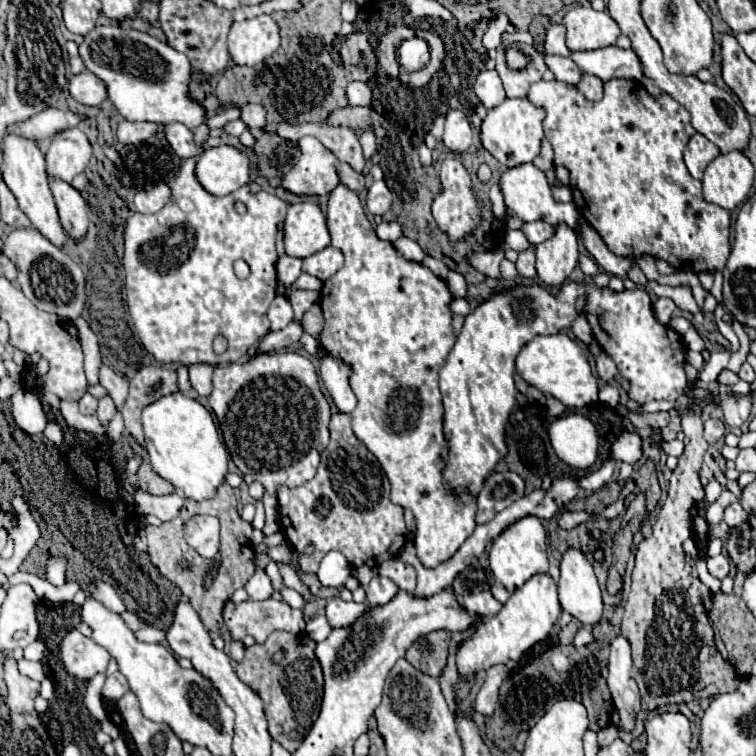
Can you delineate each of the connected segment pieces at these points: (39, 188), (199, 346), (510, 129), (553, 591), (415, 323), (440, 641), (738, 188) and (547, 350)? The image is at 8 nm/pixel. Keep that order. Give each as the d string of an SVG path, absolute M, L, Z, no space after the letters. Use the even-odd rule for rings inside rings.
M7 132L3 136L3 146L1 148L3 148L1 176L3 176L5 184L15 194L21 210L31 220L31 226L35 230L39 230L49 242L53 242L55 246L61 246L67 238L65 238L65 232L61 230L57 206L55 206L53 194L49 190L49 182L47 182L47 174L45 174L45 156L39 150L37 142L31 140L31 138L23 138L23 136L17 136L13 132Z
M195 158L183 162L173 188L171 202L165 204L157 214L139 214L135 212L125 226L125 294L127 308L133 322L133 330L139 336L143 348L153 354L153 358L161 364L231 364L247 356L249 348L255 346L267 332L267 308L275 298L277 288L277 226L285 220L287 204L269 192L251 194L249 186L239 188L239 196L223 196L217 198L209 194L195 178L193 166ZM235 200L247 206L245 214L235 210ZM243 258L251 274L247 280L239 280L233 274L233 262ZM225 336L229 342L229 350L221 356L213 352L213 338Z
M507 98L503 104L489 110L487 118L481 124L483 148L509 168L525 162L533 162L533 158L541 150L543 118L545 118L545 110L531 104L527 98L513 98L513 100Z
M535 574L521 588L517 588L505 606L487 622L483 622L457 652L459 674L477 674L495 664L507 664L509 660L519 660L533 644L547 638L555 620L561 614L561 604L557 598L557 584L549 574Z
M339 182L331 194L329 194L329 202L327 202L327 228L329 228L329 234L331 234L331 246L339 248L343 254L345 254L345 264L339 272L335 272L325 284L323 284L323 290L321 290L321 308L323 308L323 314L325 314L325 328L323 332L319 334L321 338L321 346L325 348L327 354L331 356L337 356L341 358L343 362L347 362L353 370L351 374L351 388L357 396L357 408L351 412L351 420L353 420L353 432L355 436L367 446L367 450L371 454L375 454L375 458L379 460L381 468L385 470L389 482L391 482L391 500L403 508L409 508L415 516L415 524L417 524L417 534L415 534L415 548L417 548L417 556L419 560L423 562L423 566L437 566L445 560L449 560L457 550L459 546L465 542L465 538L469 538L469 534L473 532L475 528L475 498L471 494L455 494L451 490L447 490L445 482L443 482L443 470L447 466L447 452L449 452L449 444L447 444L447 438L443 434L443 404L441 404L441 392L439 392L439 370L443 368L445 360L447 360L447 354L449 350L453 348L455 344L455 332L451 328L451 312L449 312L449 302L453 300L449 288L445 286L445 282L441 278L437 278L429 268L417 264L417 262L409 262L405 260L395 248L391 242L381 242L371 226L371 222L367 220L363 208L361 208L361 200L355 192L351 192L343 182Z
M447 630L431 632L419 638L417 642L413 642L413 646L407 650L407 660L421 672L433 678L439 678L441 670L447 664L449 640L451 640L451 634Z
M743 152L719 154L705 170L703 196L711 204L735 210L747 198L753 186L753 174L755 168Z
M565 334L537 336L525 344L515 360L515 368L529 386L535 386L543 394L561 400L567 408L583 408L597 402L597 378L591 374L591 366L579 344Z

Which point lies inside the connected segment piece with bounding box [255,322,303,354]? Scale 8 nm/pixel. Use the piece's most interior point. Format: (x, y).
(290, 334)

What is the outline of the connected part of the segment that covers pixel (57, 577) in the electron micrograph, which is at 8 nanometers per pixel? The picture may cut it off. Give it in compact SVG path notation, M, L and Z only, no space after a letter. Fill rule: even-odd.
M49 556L46 566L46 576L48 582L54 586L61 586L65 583L67 574L67 562L61 556Z

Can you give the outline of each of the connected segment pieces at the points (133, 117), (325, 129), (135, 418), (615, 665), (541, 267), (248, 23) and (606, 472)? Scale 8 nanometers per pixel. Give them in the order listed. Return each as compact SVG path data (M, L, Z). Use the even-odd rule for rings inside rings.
M119 24L115 26L95 26L89 34L85 34L83 42L79 44L79 56L83 58L83 64L89 72L93 72L97 78L101 78L107 86L107 100L115 106L115 110L129 122L181 122L189 126L195 132L197 144L205 144L209 138L209 128L205 124L205 110L201 104L193 102L187 96L187 84L191 80L191 66L185 54L173 50L169 44L141 32L135 28L123 28Z
M281 124L277 128L277 134L285 140L299 140L301 136L305 134L311 134L315 136L325 148L329 148L335 158L339 162L345 162L349 164L353 170L361 172L363 166L365 166L365 158L361 154L361 146L359 146L359 140L355 136L353 130L349 128L343 128L343 126L327 126L327 124L297 124L297 126L291 126L291 124Z
M143 366L131 380L129 380L129 394L127 400L123 404L123 408L119 410L123 414L125 420L125 428L127 432L133 436L133 440L137 444L143 446L143 430L141 430L141 410L149 404L155 402L157 398L165 396L165 394L173 394L177 392L177 374L173 370L167 370L163 366Z
M617 636L611 642L609 654L609 676L607 686L613 698L613 705L620 716L619 728L633 730L633 722L637 718L637 708L641 708L641 698L637 684L633 680L633 662L631 662L631 646L625 638Z
M557 224L551 238L537 244L537 274L545 284L563 284L577 266L579 238L567 224Z
M267 14L235 22L229 30L227 46L235 64L255 66L279 48L279 26Z
M609 458L601 464L601 468L593 470L593 472L587 472L583 478L577 480L579 488L581 490L599 490L611 476L613 476L613 468L615 468L615 460Z

